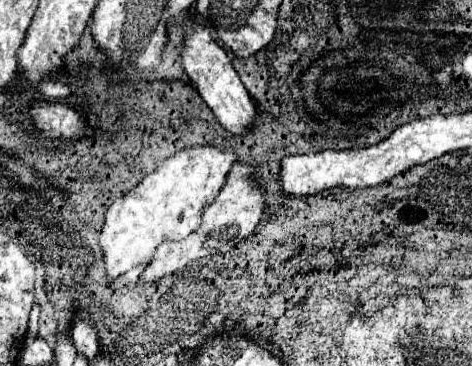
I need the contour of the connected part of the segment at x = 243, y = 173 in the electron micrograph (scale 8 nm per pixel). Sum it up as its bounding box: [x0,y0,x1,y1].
[141,162,263,284]

